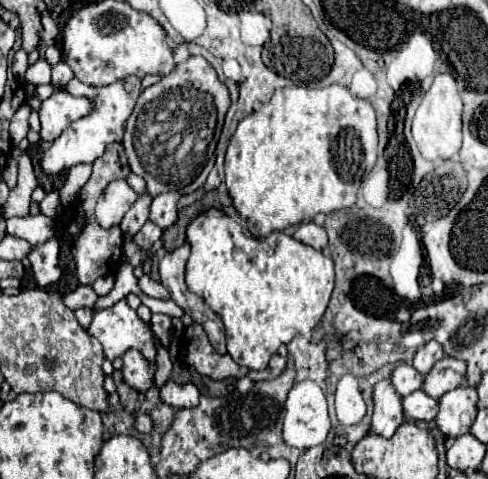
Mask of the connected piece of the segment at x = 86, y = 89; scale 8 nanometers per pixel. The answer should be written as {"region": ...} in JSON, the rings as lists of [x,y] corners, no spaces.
{"region":[[[127,76],[123,80],[117,80],[109,86],[87,86],[81,80],[75,78],[75,96],[87,96],[93,100],[93,112],[86,117],[73,122],[67,130],[63,130],[63,134],[45,150],[43,158],[41,158],[41,168],[47,176],[55,176],[61,174],[63,170],[69,170],[75,164],[91,164],[95,162],[103,152],[105,146],[109,146],[111,142],[123,142],[123,132],[125,132],[125,122],[133,112],[133,106],[139,98],[139,94],[143,92],[141,88],[141,78],[137,76]]]}

